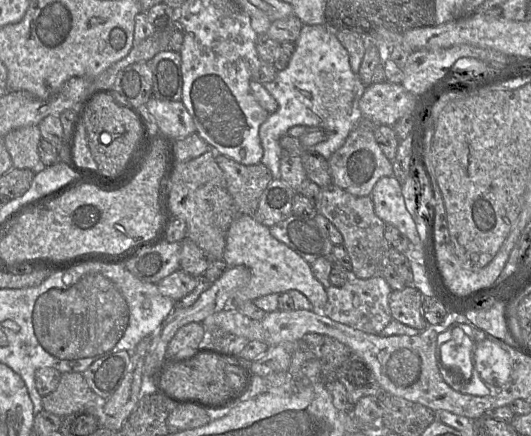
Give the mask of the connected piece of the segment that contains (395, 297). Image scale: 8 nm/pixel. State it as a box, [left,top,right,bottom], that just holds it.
[389,284,429,330]

